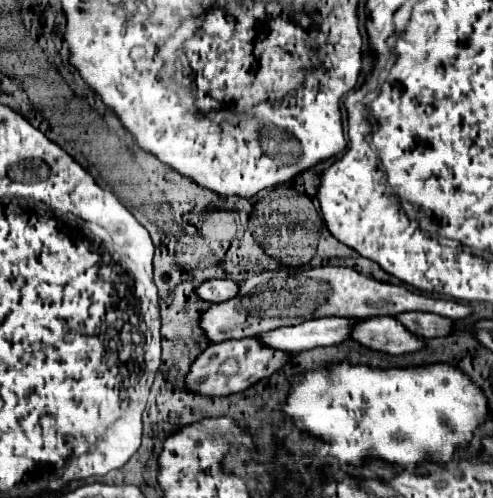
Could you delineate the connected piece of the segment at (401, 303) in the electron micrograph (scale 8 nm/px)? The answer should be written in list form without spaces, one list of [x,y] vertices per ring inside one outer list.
[[[322,266],[304,272],[258,272],[246,280],[238,282],[238,294],[226,302],[210,304],[208,310],[200,314],[200,330],[208,344],[220,344],[226,340],[250,338],[260,332],[276,330],[280,326],[294,326],[308,318],[322,316],[344,316],[344,318],[366,318],[372,314],[396,316],[400,312],[434,312],[446,318],[466,318],[472,314],[470,306],[462,306],[448,298],[432,298],[422,292],[406,290],[404,286],[394,286],[368,278],[352,268],[344,266]]]

